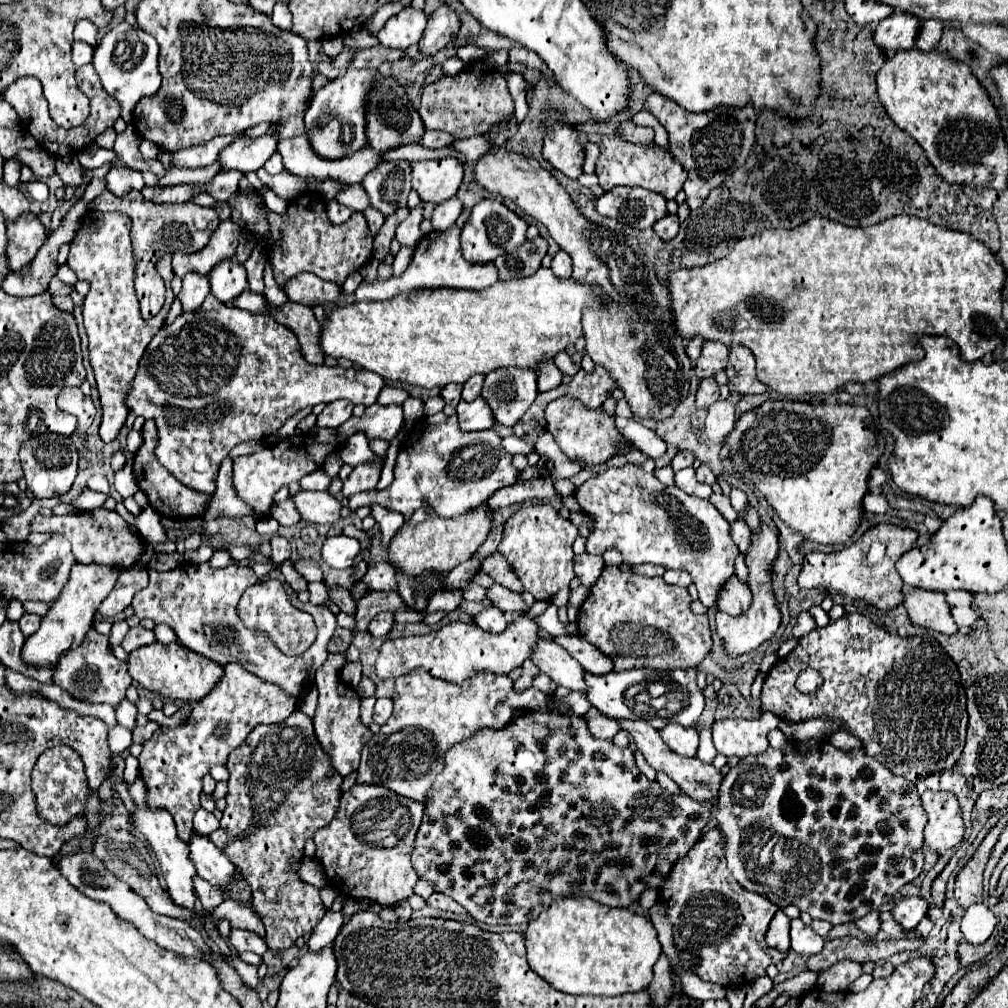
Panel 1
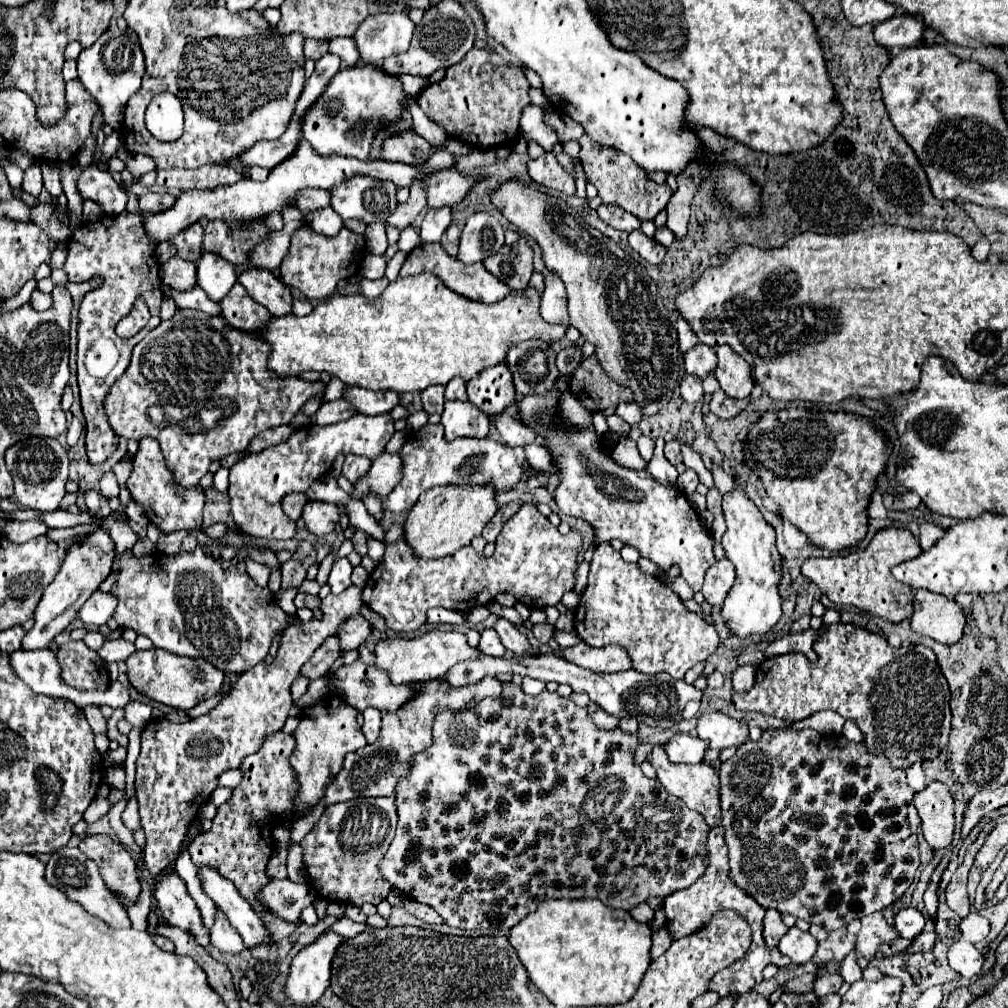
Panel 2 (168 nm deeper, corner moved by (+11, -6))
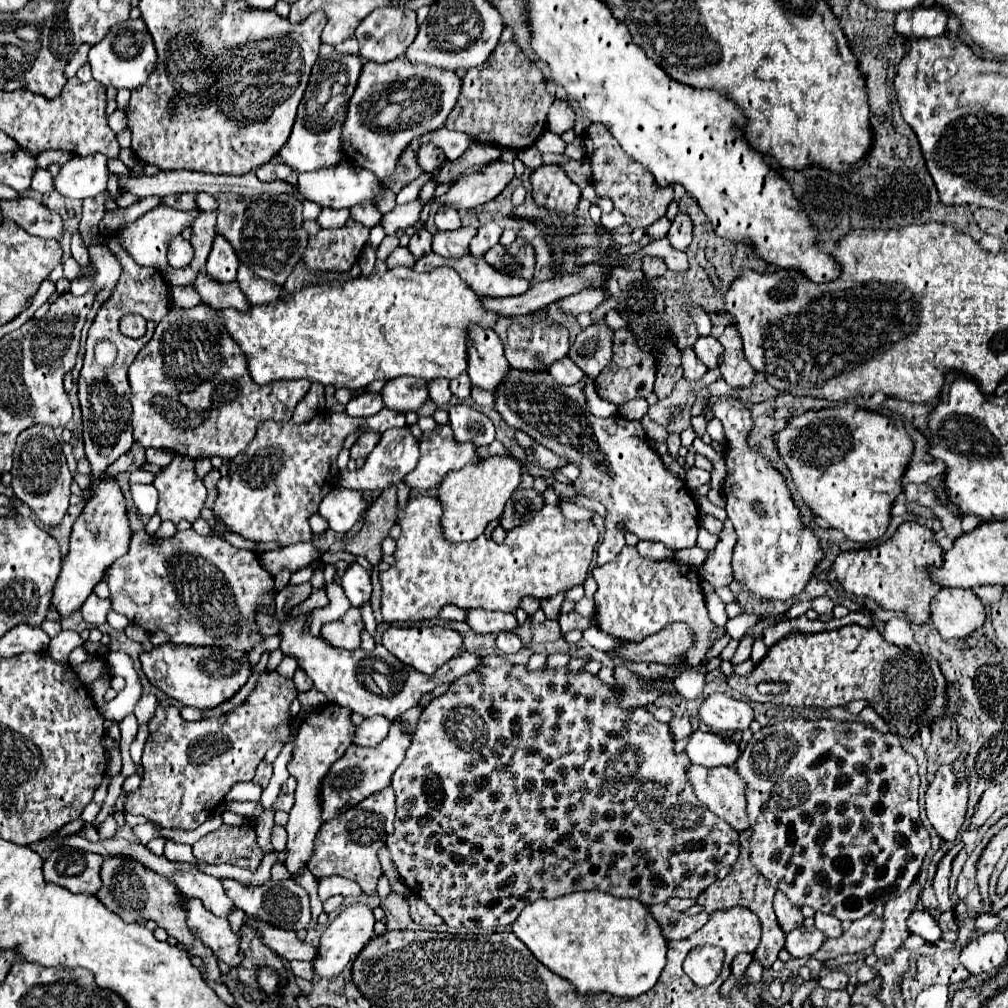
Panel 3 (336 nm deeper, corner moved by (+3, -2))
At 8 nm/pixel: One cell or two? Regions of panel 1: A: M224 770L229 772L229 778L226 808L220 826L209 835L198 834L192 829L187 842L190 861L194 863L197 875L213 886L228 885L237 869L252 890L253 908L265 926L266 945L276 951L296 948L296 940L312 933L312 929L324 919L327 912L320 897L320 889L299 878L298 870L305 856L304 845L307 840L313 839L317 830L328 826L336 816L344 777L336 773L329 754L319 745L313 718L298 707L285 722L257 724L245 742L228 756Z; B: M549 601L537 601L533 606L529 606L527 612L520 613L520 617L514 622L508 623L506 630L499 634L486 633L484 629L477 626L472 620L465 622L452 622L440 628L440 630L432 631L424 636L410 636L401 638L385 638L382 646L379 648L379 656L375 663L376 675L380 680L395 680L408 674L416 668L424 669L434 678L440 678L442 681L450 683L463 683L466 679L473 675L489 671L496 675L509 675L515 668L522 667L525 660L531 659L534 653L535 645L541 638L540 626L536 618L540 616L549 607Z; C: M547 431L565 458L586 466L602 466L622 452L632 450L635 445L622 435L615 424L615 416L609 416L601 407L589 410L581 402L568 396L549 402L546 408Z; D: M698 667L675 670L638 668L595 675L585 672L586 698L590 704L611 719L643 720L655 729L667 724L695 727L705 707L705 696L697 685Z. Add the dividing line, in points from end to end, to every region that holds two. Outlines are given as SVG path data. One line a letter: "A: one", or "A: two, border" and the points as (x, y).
A: two, border (209, 835), (209, 839), (236, 868)
B: one
C: one
D: one

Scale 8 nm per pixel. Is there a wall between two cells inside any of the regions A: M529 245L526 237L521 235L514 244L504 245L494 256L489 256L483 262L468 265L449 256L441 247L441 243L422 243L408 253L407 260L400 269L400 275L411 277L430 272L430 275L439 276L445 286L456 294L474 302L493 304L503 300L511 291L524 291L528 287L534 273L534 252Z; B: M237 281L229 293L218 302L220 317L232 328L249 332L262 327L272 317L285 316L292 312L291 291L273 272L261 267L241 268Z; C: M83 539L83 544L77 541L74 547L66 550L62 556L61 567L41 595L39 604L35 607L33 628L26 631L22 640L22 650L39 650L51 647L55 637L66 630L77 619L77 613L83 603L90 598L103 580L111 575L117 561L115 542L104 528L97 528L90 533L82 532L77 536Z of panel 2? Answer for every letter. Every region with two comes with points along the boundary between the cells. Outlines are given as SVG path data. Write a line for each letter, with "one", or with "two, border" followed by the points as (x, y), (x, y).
A: two, border (482, 262), (488, 271), (496, 275), (512, 290)
B: two, border (238, 280), (248, 295), (254, 301), (260, 303), (270, 313), (271, 317)
C: one

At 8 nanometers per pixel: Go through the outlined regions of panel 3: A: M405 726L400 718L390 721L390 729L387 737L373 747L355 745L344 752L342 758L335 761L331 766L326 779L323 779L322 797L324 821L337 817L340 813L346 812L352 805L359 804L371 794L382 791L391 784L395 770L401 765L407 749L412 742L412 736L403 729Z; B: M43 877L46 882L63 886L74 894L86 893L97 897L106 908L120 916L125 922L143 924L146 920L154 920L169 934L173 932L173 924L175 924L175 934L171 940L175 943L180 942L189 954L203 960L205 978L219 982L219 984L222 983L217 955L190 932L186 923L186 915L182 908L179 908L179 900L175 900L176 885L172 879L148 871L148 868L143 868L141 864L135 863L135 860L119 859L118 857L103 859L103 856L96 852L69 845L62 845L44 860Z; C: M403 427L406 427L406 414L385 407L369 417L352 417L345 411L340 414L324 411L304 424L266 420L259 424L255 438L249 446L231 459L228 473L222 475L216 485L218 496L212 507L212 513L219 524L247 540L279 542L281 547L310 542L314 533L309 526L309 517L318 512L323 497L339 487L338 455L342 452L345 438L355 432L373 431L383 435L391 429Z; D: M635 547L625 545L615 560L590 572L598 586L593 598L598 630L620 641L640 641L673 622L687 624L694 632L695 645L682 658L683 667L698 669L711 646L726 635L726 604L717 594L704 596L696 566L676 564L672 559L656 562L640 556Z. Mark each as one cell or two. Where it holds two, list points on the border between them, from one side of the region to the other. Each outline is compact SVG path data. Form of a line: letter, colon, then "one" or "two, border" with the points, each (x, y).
A: one
B: two, border (104, 859), (99, 872), (102, 887), (97, 896)
C: one
D: two, border (705, 597), (704, 601), (708, 617), (718, 626), (725, 627)

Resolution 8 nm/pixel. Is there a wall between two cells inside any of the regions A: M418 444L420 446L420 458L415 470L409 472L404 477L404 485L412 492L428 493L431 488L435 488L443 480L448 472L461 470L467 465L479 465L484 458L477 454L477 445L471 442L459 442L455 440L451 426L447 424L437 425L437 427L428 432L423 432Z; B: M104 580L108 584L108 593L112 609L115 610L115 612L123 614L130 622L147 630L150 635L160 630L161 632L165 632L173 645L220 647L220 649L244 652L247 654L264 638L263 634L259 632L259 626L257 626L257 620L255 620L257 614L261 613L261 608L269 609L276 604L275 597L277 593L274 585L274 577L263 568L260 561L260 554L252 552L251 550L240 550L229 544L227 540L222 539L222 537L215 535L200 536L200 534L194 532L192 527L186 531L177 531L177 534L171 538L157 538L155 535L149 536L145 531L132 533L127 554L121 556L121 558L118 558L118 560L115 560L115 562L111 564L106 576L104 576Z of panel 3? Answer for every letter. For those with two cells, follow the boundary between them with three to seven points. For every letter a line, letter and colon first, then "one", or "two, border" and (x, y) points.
A: one
B: one

